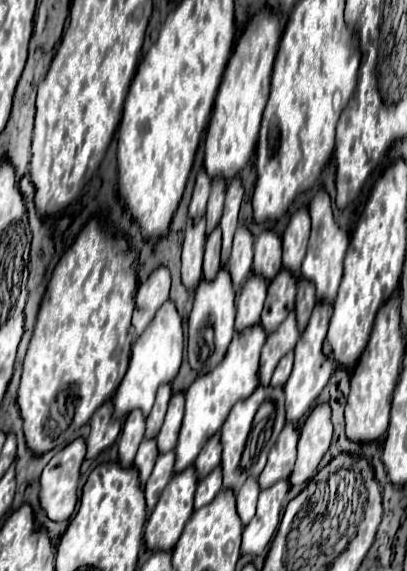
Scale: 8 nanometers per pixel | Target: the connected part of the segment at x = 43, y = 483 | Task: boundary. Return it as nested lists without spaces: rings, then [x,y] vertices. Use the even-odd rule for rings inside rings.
[[[84,439],[72,441],[56,453],[40,477],[40,505],[50,521],[66,521],[78,503],[80,465],[86,455]]]

